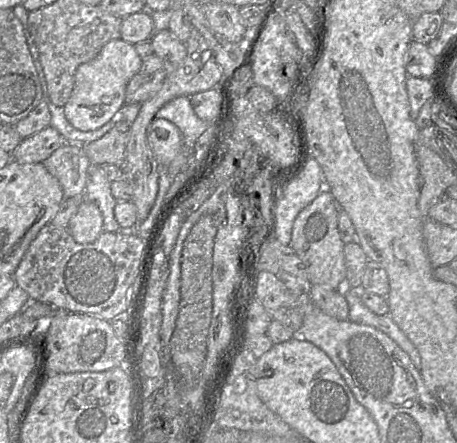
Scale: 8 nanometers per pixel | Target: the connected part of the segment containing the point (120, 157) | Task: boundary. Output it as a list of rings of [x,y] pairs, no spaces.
[[[117,121],[116,125],[99,140],[83,145],[91,165],[124,166],[131,124]]]

